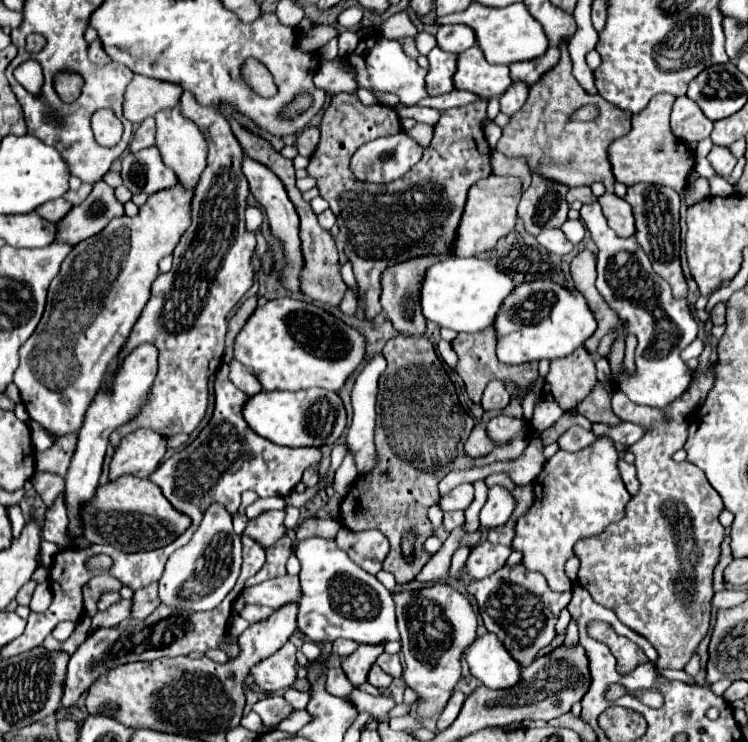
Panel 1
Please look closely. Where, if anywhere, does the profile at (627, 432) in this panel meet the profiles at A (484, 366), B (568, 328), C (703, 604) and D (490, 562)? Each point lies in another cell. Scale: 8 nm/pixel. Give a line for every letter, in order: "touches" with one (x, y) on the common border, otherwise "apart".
A: apart
B: apart
C: touches (636, 424)
D: apart

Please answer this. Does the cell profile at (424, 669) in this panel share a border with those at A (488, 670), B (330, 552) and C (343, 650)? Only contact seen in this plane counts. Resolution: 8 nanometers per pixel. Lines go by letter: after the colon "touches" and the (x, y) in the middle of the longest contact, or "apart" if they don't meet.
A: touches (465, 648)
B: touches (395, 615)
C: apart

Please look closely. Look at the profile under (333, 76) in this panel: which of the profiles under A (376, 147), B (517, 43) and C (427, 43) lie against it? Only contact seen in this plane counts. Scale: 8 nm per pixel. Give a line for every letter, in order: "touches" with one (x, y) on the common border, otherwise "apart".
A: apart
B: apart
C: apart

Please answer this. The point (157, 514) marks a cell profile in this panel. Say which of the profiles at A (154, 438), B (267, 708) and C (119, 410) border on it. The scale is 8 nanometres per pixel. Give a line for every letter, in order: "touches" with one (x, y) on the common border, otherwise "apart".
A: touches (130, 474)
B: apart
C: touches (80, 507)

